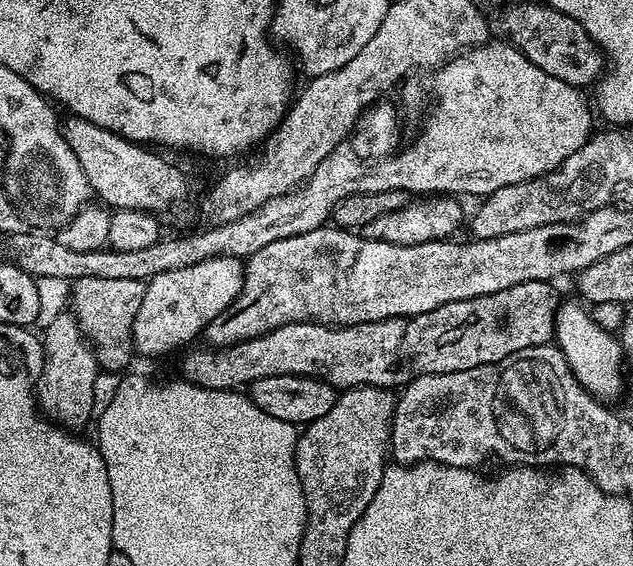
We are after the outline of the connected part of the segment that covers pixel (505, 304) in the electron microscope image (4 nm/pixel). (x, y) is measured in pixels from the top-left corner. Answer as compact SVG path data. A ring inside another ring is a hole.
M524 281L500 293L472 297L468 301L452 301L428 313L413 315L410 319L396 317L384 321L361 323L351 327L329 327L326 323L289 323L272 329L260 337L233 343L230 347L194 351L182 363L181 378L198 387L217 391L232 391L255 383L260 377L273 375L303 375L322 379L335 389L351 387L384 387L401 389L413 379L436 373L456 373L460 369L476 369L485 363L495 363L512 357L524 349L545 347L554 339L554 322L558 317L560 298L549 282Z

